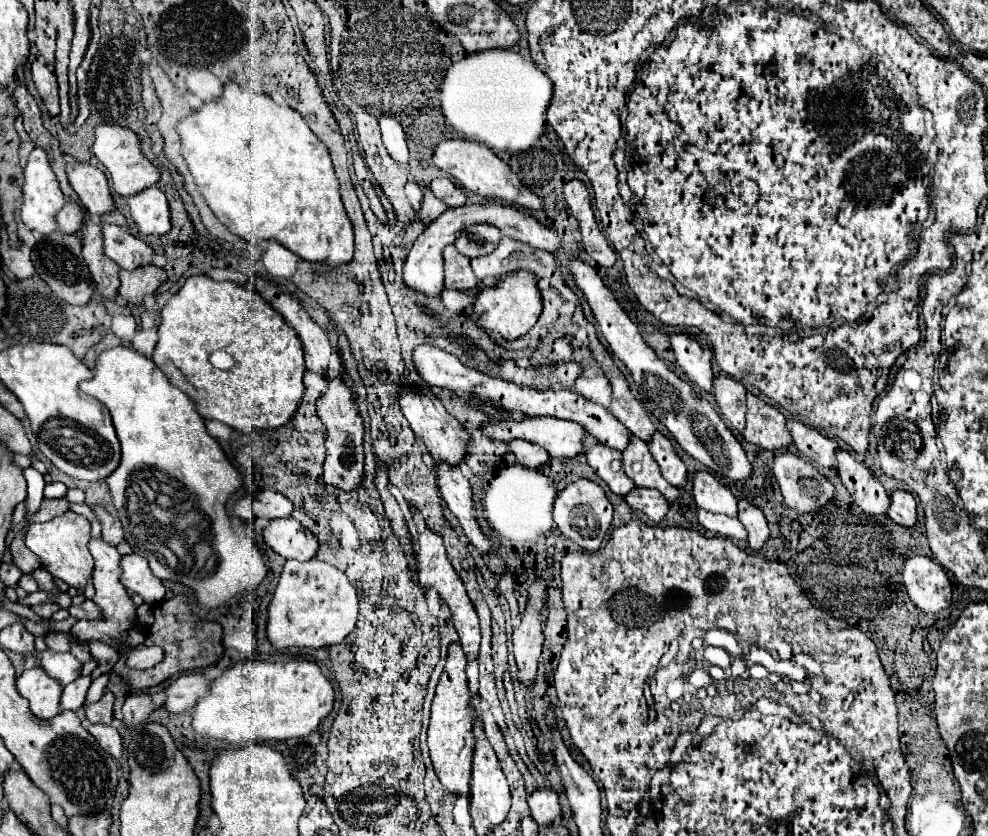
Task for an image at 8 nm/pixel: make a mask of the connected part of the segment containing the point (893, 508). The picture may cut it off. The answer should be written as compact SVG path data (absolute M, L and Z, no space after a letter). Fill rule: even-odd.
M892 491L890 493L890 507L886 515L896 521L898 525L912 527L916 523L916 501L908 491Z

